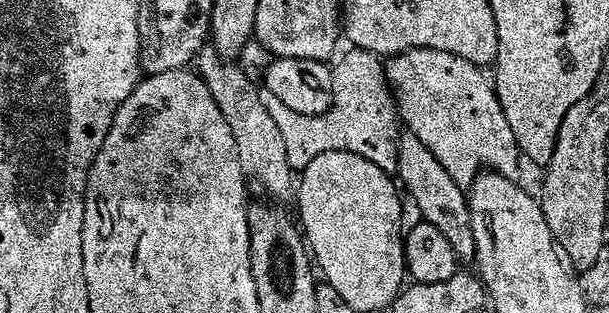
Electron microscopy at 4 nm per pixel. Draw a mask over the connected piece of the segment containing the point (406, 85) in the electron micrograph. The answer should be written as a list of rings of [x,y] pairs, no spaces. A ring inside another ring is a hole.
[[[411,50],[407,54],[394,55],[386,63],[385,71],[402,125],[404,122],[409,133],[421,140],[421,144],[425,144],[429,152],[433,152],[437,164],[441,164],[441,168],[449,172],[449,176],[458,186],[469,188],[484,172],[506,172],[515,176],[519,170],[519,162],[521,163],[519,146],[503,116],[492,79],[488,75],[486,78],[483,75],[486,73],[480,67],[449,52]]]

